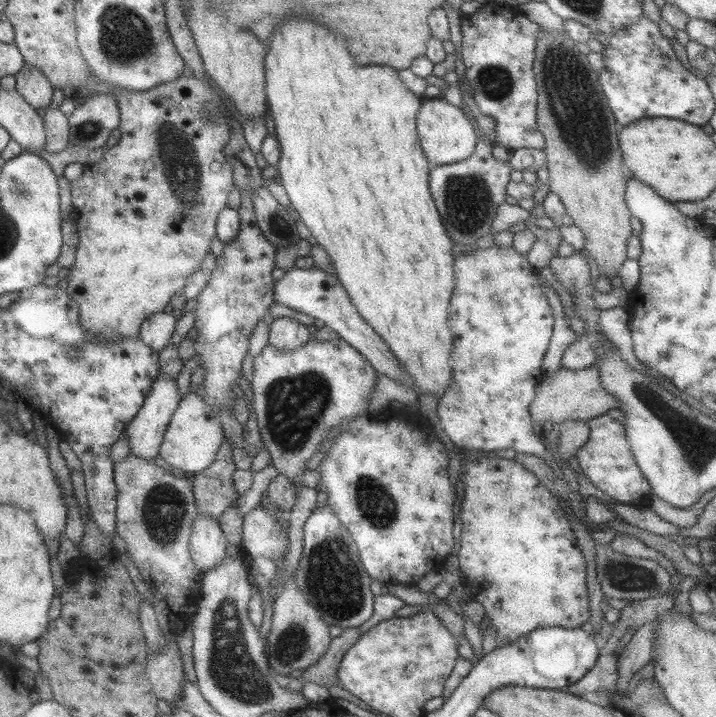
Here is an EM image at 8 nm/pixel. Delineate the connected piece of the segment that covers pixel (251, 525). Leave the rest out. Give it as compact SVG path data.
M257 506L243 517L240 544L242 552L251 558L265 556L271 559L286 554L289 539L281 521Z

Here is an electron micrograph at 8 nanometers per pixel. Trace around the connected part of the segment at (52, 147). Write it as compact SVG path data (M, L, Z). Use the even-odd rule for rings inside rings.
M49 103L41 118L45 130L43 150L49 154L65 150L69 138L69 124L68 118L60 111L60 107L55 107Z

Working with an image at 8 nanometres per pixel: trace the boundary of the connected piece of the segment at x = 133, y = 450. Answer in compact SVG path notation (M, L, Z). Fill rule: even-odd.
M161 371L157 372L157 378L153 380L153 384L151 384L151 388L149 388L139 410L124 428L123 435L126 437L130 453L133 456L143 458L143 460L152 460L154 456L157 456L165 429L171 420L173 411L179 404L179 399L181 399L181 396L178 394L176 380Z

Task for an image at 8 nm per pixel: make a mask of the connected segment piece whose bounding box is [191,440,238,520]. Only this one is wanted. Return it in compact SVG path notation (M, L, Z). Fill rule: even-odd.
M223 440L211 465L193 474L192 493L197 514L219 520L221 513L238 498L231 481L231 474L235 470L231 446Z

